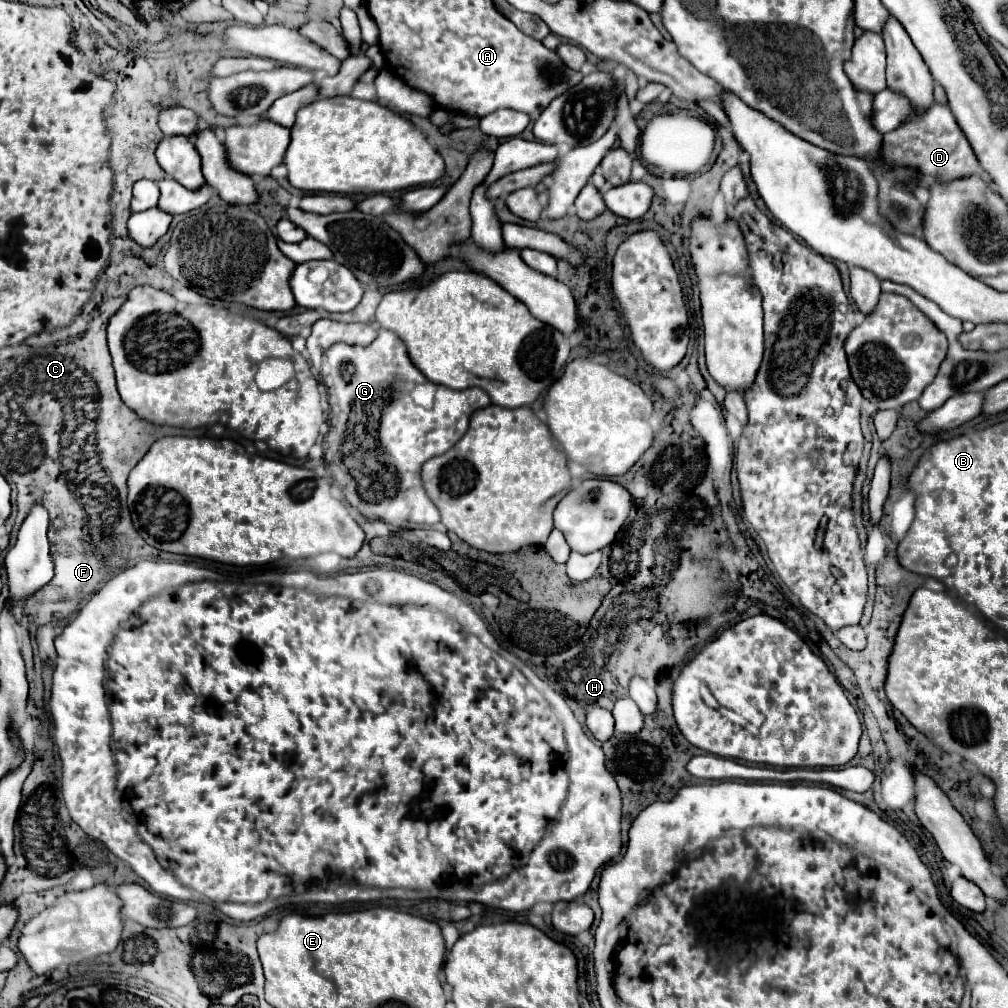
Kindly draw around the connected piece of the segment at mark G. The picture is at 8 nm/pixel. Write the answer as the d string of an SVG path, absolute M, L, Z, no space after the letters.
M384 328L378 330L378 338L370 346L350 346L344 342L334 344L332 348L326 350L326 360L330 364L328 374L330 386L340 406L340 412L326 436L326 462L332 476L336 476L336 484L344 490L346 500L364 516L372 520L384 520L386 524L398 528L402 528L406 522L424 526L438 524L440 512L424 490L420 466L428 458L450 450L466 434L472 412L486 408L490 404L490 396L482 388L466 388L466 390L438 388L432 410L416 406L410 398L410 390L418 382L426 382L426 378L412 364L404 342L394 332Z

